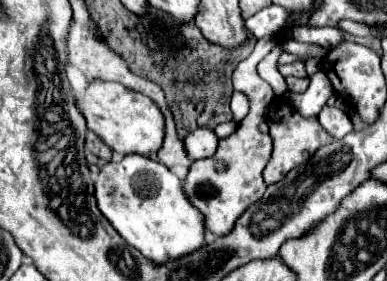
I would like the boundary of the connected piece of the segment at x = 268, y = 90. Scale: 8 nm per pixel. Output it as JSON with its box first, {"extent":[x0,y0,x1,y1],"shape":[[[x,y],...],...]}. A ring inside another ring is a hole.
{"extent":[184,39,274,237],"shape":[[[258,39],[252,55],[236,67],[232,75],[234,89],[248,95],[250,113],[238,123],[238,129],[230,137],[220,139],[220,145],[214,157],[200,159],[190,165],[190,173],[184,181],[188,199],[206,217],[206,229],[218,237],[228,235],[232,227],[236,225],[238,217],[248,209],[248,205],[256,203],[266,191],[262,171],[272,155],[272,141],[270,141],[270,135],[264,135],[258,131],[258,123],[264,121],[264,113],[270,101],[274,99],[274,91],[264,79],[260,79],[260,75],[256,73],[256,65],[260,59],[264,59],[272,51],[272,47],[274,47],[274,39]]]}

